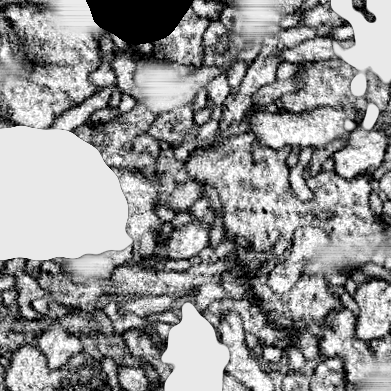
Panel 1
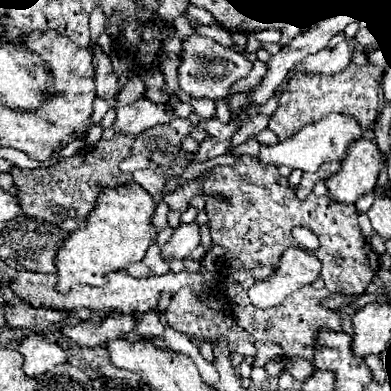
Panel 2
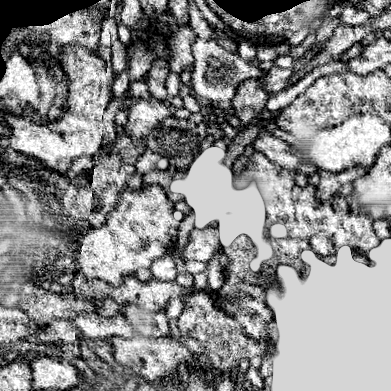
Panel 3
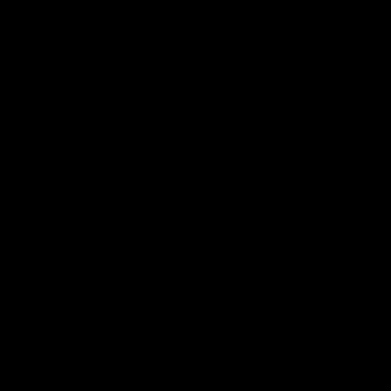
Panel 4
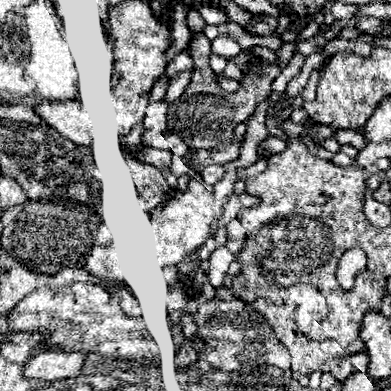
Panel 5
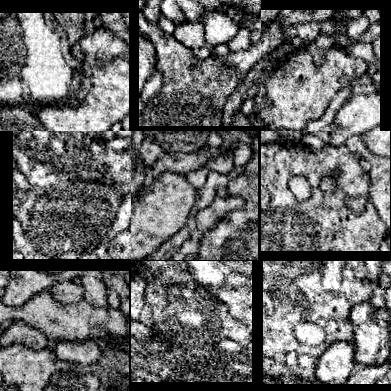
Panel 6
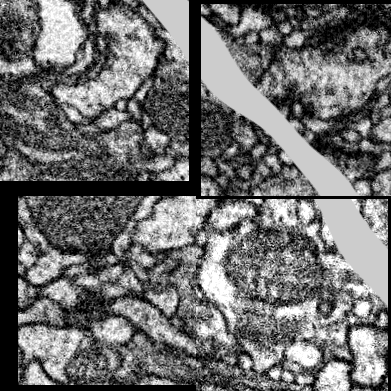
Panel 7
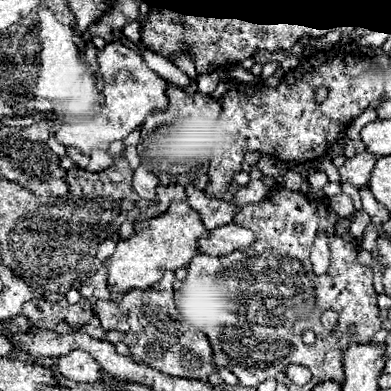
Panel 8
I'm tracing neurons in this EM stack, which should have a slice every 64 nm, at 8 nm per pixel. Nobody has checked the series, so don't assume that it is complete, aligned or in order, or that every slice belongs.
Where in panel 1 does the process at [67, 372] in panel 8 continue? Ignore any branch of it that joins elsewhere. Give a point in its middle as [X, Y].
[60, 347]

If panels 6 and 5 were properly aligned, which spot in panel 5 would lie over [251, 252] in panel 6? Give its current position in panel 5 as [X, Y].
[272, 245]

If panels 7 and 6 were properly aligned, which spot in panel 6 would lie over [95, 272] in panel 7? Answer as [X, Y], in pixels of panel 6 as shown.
[66, 296]

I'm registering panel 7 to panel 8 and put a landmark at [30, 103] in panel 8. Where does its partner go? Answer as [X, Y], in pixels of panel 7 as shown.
[36, 66]

